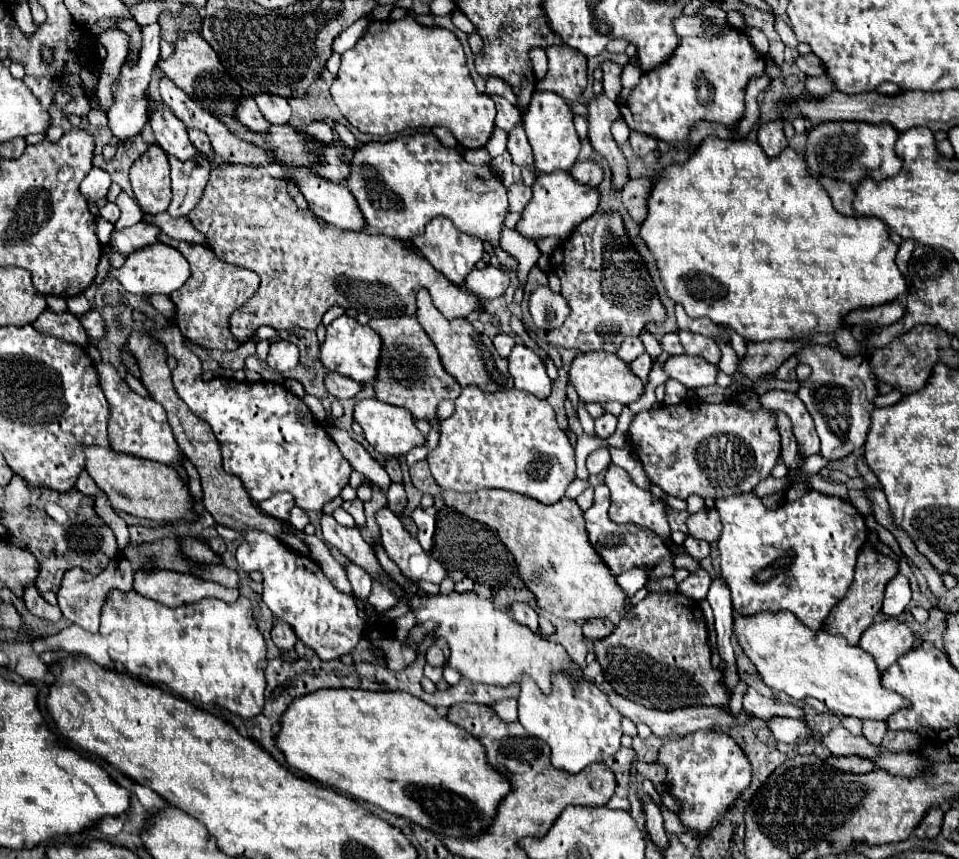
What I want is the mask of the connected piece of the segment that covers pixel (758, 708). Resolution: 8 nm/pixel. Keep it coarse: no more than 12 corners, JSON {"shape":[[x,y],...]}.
{"shape":[[753,688],[743,696],[743,712],[757,718],[789,716],[799,720],[799,706],[765,698]]}

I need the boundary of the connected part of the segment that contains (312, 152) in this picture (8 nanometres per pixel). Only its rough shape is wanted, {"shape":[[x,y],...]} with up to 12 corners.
{"shape":[[219,116],[237,136],[273,150],[285,166],[309,166],[331,182],[349,168],[347,146],[329,146],[301,136],[289,124],[267,134]]}

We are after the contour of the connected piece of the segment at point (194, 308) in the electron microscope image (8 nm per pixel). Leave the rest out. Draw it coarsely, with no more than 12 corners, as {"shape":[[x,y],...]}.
{"shape":[[205,244],[179,250],[189,282],[171,294],[183,336],[235,350],[227,318],[259,288],[251,270],[217,260]]}

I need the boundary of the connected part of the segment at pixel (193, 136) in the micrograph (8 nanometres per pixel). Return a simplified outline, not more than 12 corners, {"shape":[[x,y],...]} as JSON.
{"shape":[[189,130],[189,140],[201,154],[211,156],[205,132]]}

